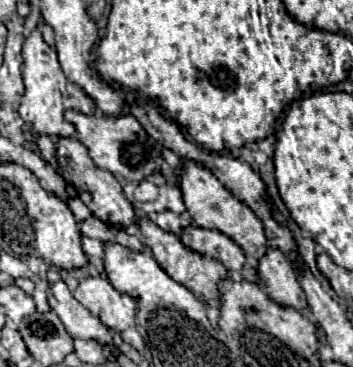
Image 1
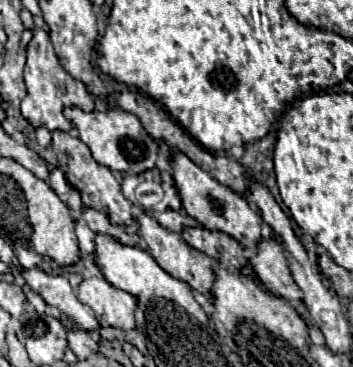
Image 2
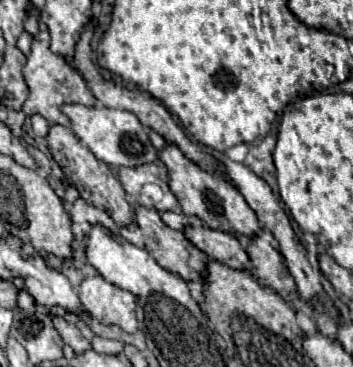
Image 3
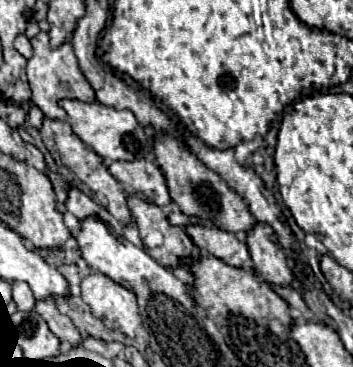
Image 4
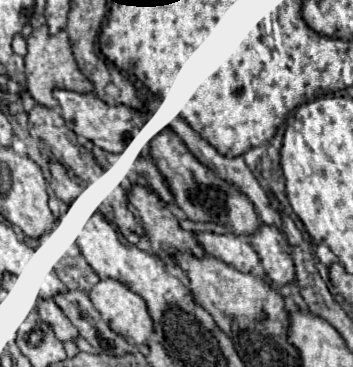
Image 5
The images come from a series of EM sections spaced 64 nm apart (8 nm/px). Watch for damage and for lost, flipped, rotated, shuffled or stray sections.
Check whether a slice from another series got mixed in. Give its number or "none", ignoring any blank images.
none

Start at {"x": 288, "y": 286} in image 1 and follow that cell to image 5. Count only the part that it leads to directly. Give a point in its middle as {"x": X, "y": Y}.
{"x": 274, "y": 250}

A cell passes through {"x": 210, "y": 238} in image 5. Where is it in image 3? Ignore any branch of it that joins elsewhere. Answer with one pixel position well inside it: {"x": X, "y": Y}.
{"x": 224, "y": 247}

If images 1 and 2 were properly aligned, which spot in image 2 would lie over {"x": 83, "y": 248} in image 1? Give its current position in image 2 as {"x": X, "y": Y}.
{"x": 83, "y": 248}

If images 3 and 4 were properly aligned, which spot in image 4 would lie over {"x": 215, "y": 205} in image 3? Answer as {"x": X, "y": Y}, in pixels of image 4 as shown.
{"x": 215, "y": 205}

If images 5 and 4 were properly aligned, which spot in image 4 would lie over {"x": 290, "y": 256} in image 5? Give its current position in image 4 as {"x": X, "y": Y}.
{"x": 280, "y": 248}

